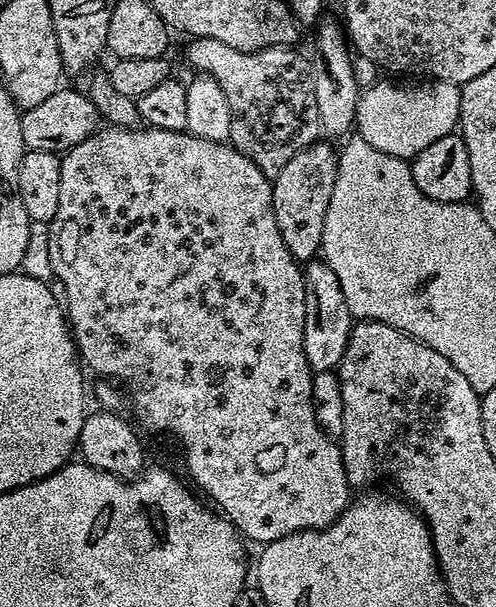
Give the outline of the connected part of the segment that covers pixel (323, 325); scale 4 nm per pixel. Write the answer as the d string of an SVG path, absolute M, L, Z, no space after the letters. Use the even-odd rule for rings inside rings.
M323 258L307 261L302 268L304 274L304 333L302 334L302 350L306 350L306 362L315 372L331 372L339 369L342 358L346 354L348 339L352 333L354 317L350 314L350 306L342 298L342 286L334 275L334 270Z

